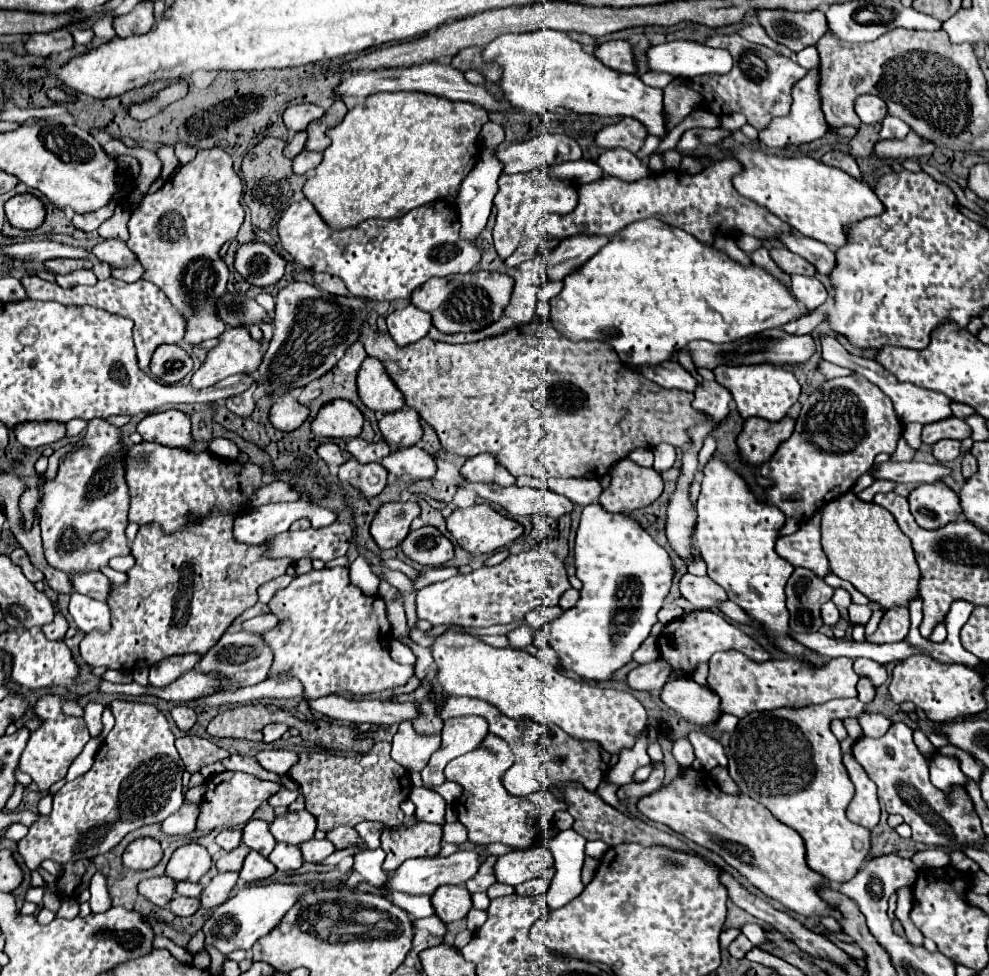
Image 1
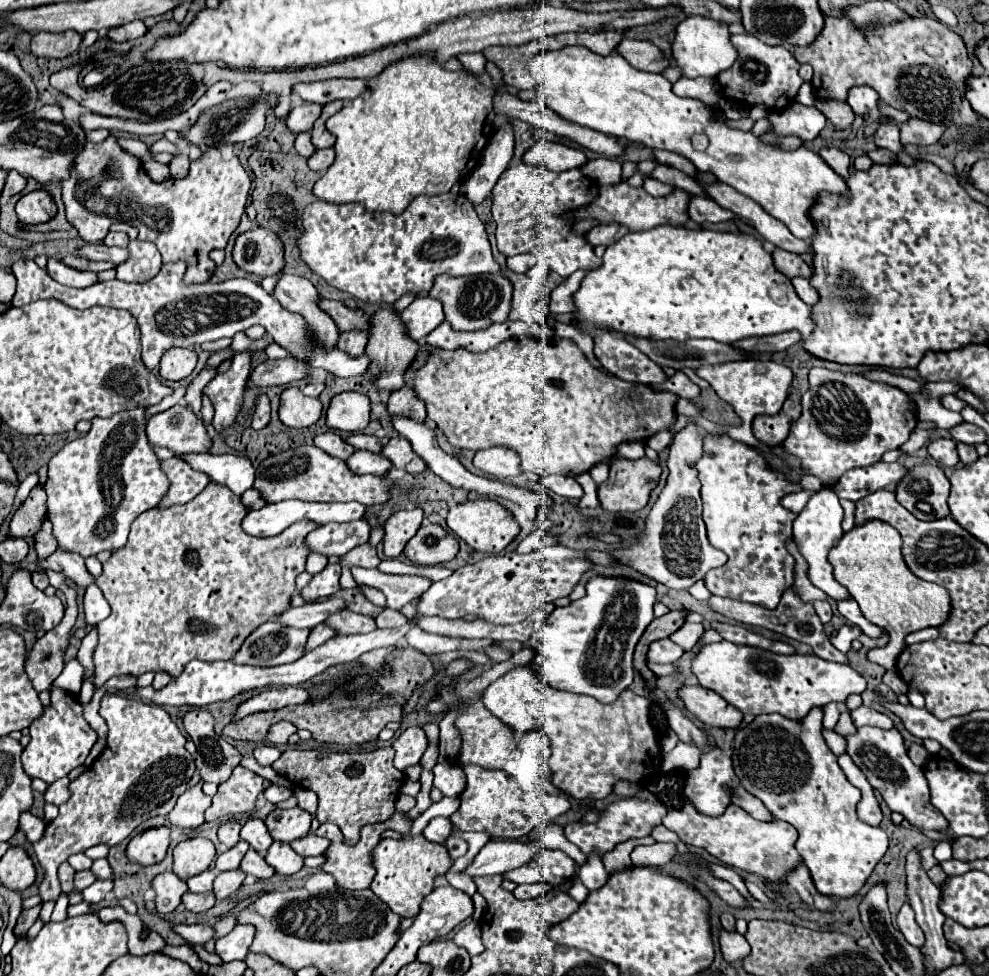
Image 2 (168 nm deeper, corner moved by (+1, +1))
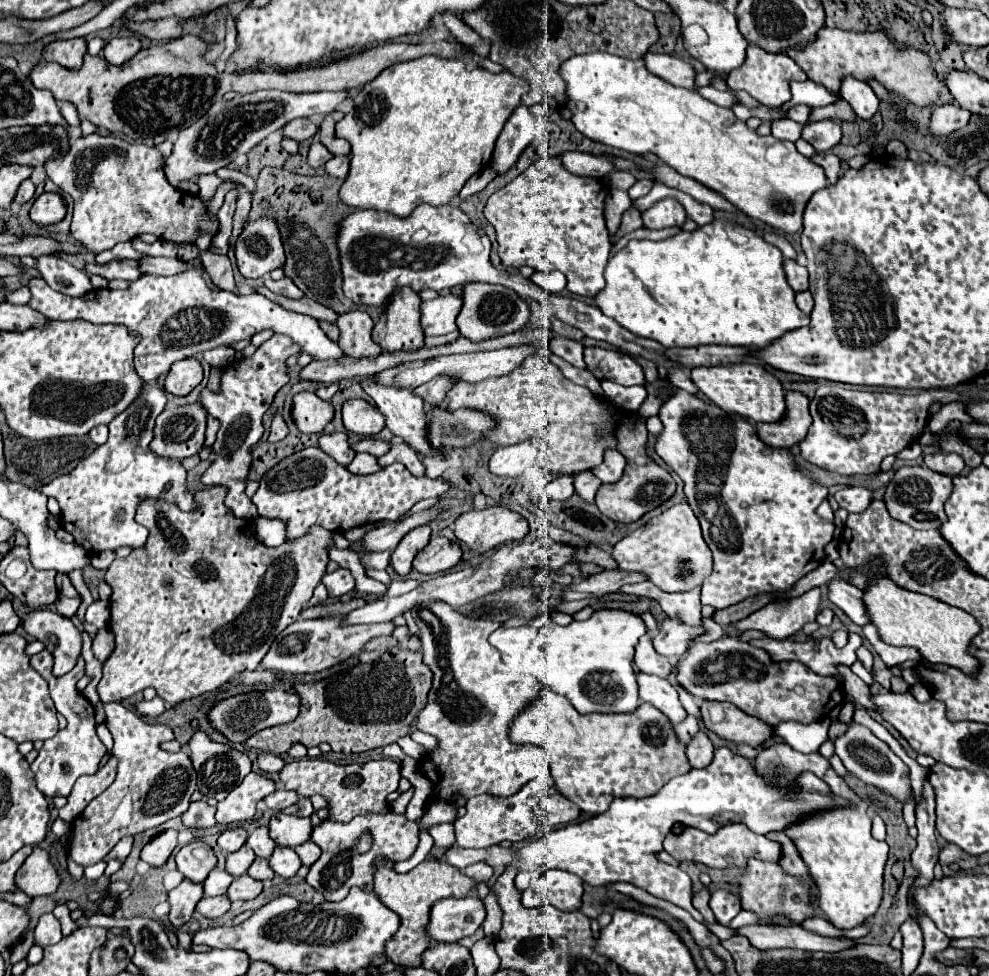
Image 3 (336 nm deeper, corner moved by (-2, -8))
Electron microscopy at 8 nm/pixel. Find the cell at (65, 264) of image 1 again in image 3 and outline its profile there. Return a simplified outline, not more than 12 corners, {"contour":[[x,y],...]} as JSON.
{"contour":[[137,260],[109,264],[87,264],[87,274],[107,280],[119,278],[133,282],[139,272]]}

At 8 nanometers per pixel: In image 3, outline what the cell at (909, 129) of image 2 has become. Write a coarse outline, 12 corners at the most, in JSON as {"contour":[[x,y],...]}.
{"contour":[[955,104],[933,110],[931,134],[951,134],[967,126],[971,112]]}

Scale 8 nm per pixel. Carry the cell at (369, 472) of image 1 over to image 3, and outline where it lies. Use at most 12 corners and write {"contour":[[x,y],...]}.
{"contour":[[357,454],[347,466],[353,474],[373,474],[381,466],[371,454]]}

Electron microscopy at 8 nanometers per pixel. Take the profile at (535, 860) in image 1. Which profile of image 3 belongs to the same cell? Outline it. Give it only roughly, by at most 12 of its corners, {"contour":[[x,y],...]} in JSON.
{"contour":[[549,870],[531,884],[563,912],[581,908],[583,882]]}

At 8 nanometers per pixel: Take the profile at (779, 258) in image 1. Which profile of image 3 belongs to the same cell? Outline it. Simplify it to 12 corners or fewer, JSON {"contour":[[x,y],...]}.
{"contour":[[785,260],[787,282],[795,292],[809,288],[807,268]]}

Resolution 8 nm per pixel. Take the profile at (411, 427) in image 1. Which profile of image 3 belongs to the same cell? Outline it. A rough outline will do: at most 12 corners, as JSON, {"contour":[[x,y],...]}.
{"contour":[[439,376],[415,388],[427,406],[443,406],[447,388],[457,384]]}

